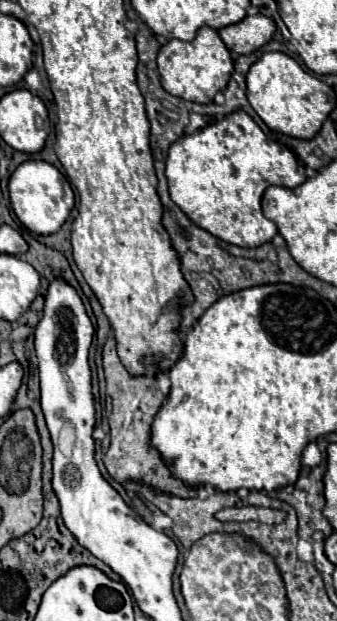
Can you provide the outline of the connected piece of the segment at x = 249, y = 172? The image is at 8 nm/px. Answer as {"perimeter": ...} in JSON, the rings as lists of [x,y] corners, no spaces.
{"perimeter":[[[236,110],[194,134],[186,134],[178,138],[178,142],[174,142],[168,150],[166,178],[168,178],[170,198],[196,226],[202,226],[202,230],[214,234],[224,242],[230,242],[242,248],[256,248],[260,244],[270,242],[278,232],[274,222],[270,222],[262,214],[260,200],[264,190],[272,184],[296,188],[306,180],[306,174],[304,174],[304,164],[288,148],[270,140],[244,110]]]}

